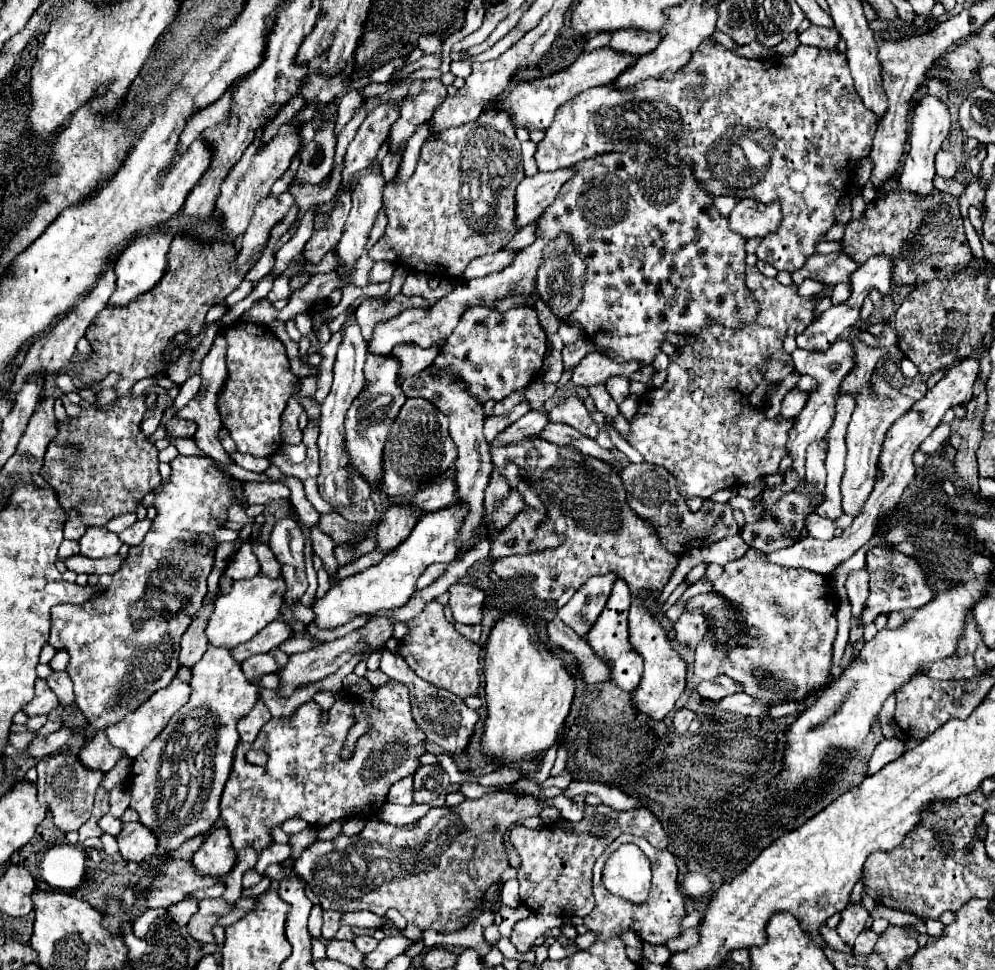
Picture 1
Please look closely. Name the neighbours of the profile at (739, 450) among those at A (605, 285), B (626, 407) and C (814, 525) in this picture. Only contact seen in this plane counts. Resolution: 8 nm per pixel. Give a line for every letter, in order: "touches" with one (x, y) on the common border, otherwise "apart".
A: touches (741, 325)
B: touches (635, 411)
C: apart

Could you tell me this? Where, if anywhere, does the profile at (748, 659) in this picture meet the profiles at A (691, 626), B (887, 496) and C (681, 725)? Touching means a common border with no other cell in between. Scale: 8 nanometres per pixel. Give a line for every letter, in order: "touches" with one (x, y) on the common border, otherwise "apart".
A: touches (702, 638)
B: touches (795, 568)
C: apart

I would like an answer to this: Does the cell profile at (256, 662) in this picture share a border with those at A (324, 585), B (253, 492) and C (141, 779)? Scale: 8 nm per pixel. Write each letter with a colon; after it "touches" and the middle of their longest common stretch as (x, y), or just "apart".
A: apart
B: apart
C: touches (245, 675)

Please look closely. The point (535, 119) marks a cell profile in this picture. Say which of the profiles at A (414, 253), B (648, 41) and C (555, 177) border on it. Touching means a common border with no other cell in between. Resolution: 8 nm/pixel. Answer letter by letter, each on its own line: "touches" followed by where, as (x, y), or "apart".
A: touches (512, 118)
B: touches (621, 52)
C: apart

